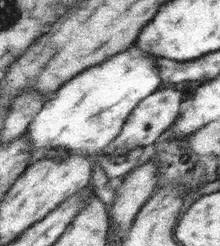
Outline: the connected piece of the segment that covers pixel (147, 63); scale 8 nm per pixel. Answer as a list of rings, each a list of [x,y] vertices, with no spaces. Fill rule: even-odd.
[[[134,44],[120,51],[118,54],[113,54],[109,58],[105,58],[97,65],[87,67],[86,70],[80,71],[75,77],[62,83],[53,95],[45,98],[41,110],[34,115],[34,119],[32,119],[25,131],[28,142],[30,143],[30,145],[26,147],[30,151],[30,159],[26,167],[29,166],[31,162],[43,158],[44,151],[47,151],[47,149],[64,149],[67,152],[75,152],[81,155],[96,155],[96,161],[94,165],[92,165],[89,184],[91,184],[95,196],[103,202],[105,213],[110,219],[108,211],[113,202],[114,191],[107,182],[107,176],[100,168],[98,157],[103,149],[115,139],[119,130],[122,129],[123,122],[129,117],[129,113],[134,110],[143,99],[153,94],[155,87],[159,87],[161,81],[159,81],[160,77],[158,67],[156,66],[156,58],[159,57],[155,57],[151,52],[143,51],[141,48],[137,47],[137,44]]]

